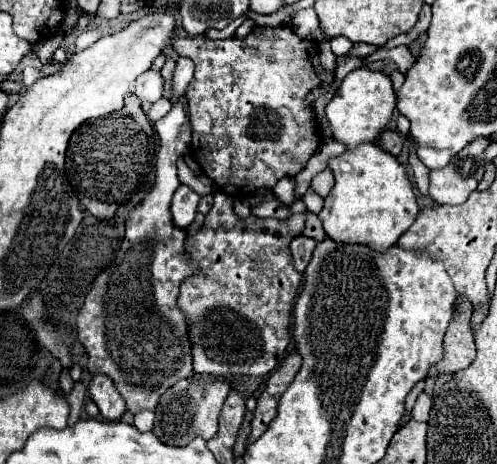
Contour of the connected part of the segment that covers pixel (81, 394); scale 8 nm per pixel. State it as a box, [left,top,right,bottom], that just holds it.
[67,381,85,425]

